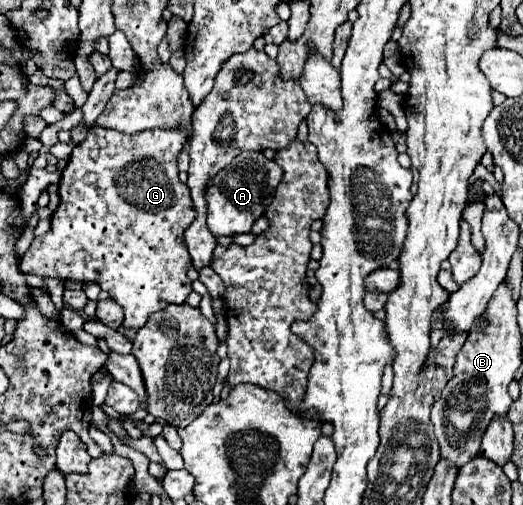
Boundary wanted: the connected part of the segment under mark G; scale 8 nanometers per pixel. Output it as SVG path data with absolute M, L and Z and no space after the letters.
M94 127L88 137L78 143L70 155L70 161L62 173L62 181L60 181L60 205L58 209L52 213L52 227L46 235L42 237L34 237L30 249L24 253L24 257L20 259L20 269L24 273L34 273L34 275L50 275L50 277L60 277L60 279L74 279L74 281L96 281L102 291L108 291L112 299L116 299L122 307L124 307L124 327L128 329L140 329L146 321L148 315L152 315L154 311L164 309L168 303L184 303L186 297L192 291L192 283L186 277L186 269L190 265L190 255L186 251L184 245L184 229L194 221L194 209L192 209L192 201L190 201L190 193L188 187L178 179L178 153L184 147L184 131L166 131L166 129L148 129L148 131L140 131L134 135L124 135L118 131L110 131L110 129L102 129L102 127Z

